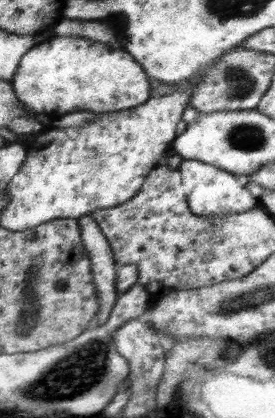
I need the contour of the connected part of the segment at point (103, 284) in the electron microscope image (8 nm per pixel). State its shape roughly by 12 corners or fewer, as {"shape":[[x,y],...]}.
{"shape":[[88,214],[79,217],[99,293],[99,326],[118,297],[119,264],[107,238]]}

